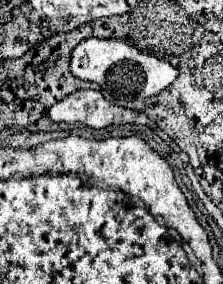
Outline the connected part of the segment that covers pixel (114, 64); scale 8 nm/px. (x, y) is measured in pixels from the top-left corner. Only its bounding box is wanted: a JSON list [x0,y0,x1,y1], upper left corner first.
[70,37,178,101]

